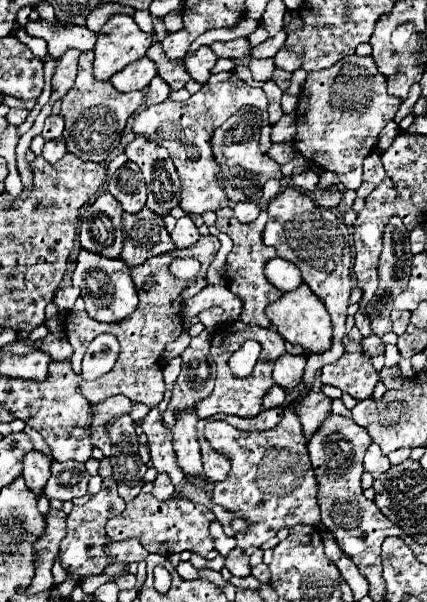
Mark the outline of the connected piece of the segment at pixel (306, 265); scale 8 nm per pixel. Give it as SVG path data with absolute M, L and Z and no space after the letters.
M284 189L278 193L270 203L268 203L268 223L264 229L264 243L276 247L278 257L294 263L302 271L302 279L308 283L308 287L314 291L314 295L326 305L330 317L332 317L332 345L328 351L322 353L310 353L308 355L308 365L304 373L304 383L306 389L302 395L308 391L314 375L328 363L334 363L340 359L344 345L342 337L346 335L344 331L344 321L346 321L346 307L348 299L352 293L352 231L344 225L342 215L338 209L330 211L324 207L318 207L306 193L298 189Z

